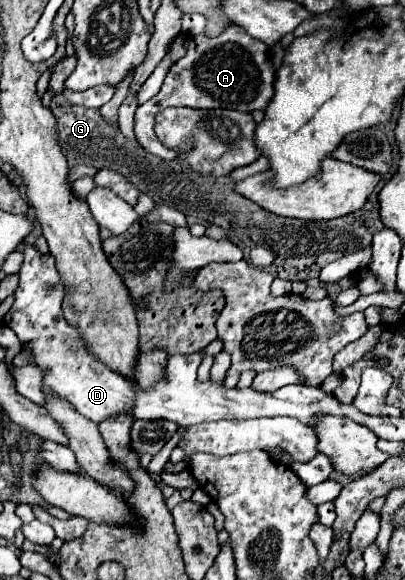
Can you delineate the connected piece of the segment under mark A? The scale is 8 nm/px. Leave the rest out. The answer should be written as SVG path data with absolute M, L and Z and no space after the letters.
M238 24L226 26L220 36L186 36L184 38L186 54L178 58L164 80L160 92L150 98L150 102L140 105L134 116L134 133L138 142L150 150L150 154L162 160L174 160L180 152L192 148L192 140L184 142L178 149L168 150L154 136L154 116L168 106L188 106L188 108L232 108L240 112L264 110L274 94L274 64L268 52L268 46L254 40Z

